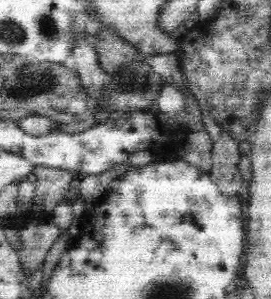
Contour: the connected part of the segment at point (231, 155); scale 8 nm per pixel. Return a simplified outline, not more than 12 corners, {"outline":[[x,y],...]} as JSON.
{"outline":[[222,131],[207,172],[225,196],[246,191],[238,140]]}

